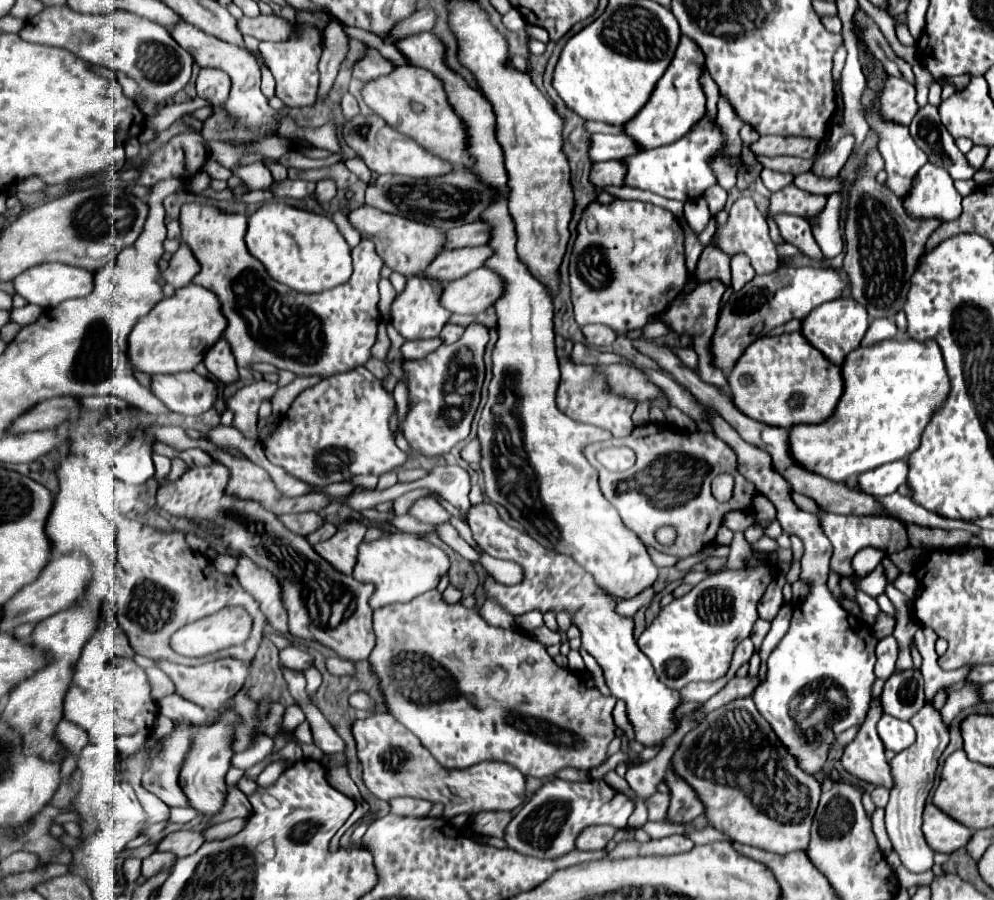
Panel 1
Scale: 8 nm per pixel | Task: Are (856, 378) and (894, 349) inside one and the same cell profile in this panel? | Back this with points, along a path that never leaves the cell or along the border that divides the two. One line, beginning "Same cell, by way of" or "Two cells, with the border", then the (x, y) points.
Same cell, by way of (861, 389), (869, 378), (874, 358)

